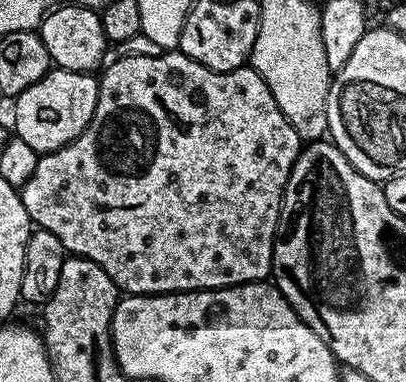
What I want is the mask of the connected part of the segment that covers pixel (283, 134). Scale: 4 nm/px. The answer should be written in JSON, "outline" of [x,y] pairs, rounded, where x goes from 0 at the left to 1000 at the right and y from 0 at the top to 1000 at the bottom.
{"outline":[[[436,128],[379,141],[389,144],[310,144],[303,154],[286,157],[271,178],[264,173],[249,188],[241,212],[241,262],[236,264],[236,285],[227,296],[227,317],[217,317],[217,327],[202,340],[197,359],[187,359],[167,380],[150,385],[145,395],[116,395],[96,403],[84,458],[69,463],[69,474],[49,492],[59,547],[69,547],[76,586],[118,610],[138,610],[138,620],[148,620],[148,641],[158,641],[158,652],[172,668],[195,668],[217,683],[236,683],[236,694],[246,694],[246,704],[256,704],[256,715],[266,715],[266,725],[276,725],[276,736],[291,749],[293,764],[313,772],[424,772],[431,762],[530,762],[544,751],[586,751],[596,741],[643,741],[663,733],[675,696],[675,620],[685,613],[685,589],[695,560],[695,513],[704,497],[714,445],[722,442],[739,393],[739,366],[729,338],[719,338],[719,327],[700,306],[690,275],[680,275],[680,254],[670,254],[660,223],[635,199],[623,173],[586,175],[576,186],[525,186],[483,160],[473,160]]]}

